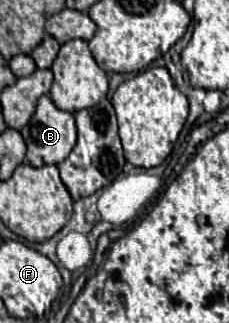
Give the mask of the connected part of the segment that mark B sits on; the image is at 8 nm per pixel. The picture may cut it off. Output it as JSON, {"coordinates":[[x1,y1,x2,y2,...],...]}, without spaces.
{"coordinates":[[48,95,38,99,38,107,32,115,32,119,28,121,26,127,22,127,22,137,26,141,28,153,26,159,32,167,42,167,42,165,58,165,62,163,68,153,72,151,72,147,76,145,76,123,74,123,74,115,60,111,52,99]]}

